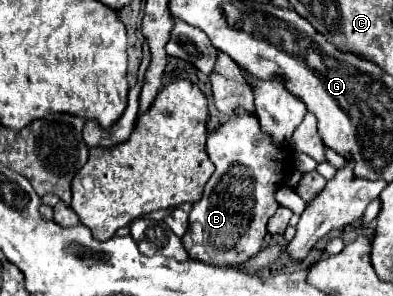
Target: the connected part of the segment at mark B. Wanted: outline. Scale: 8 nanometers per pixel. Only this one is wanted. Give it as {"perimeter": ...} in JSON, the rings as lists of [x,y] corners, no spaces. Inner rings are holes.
{"perimeter":[[[238,110],[222,128],[208,136],[208,156],[216,170],[204,186],[200,202],[192,206],[190,228],[182,244],[190,258],[212,266],[242,264],[260,252],[266,236],[266,222],[276,212],[276,190],[294,170],[290,150],[276,148],[268,134],[260,130],[258,118]]]}

